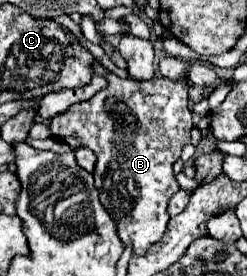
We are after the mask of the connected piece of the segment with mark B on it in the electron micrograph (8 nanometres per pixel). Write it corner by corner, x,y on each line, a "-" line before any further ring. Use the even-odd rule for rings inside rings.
116,74
108,76
108,86
94,94
90,100
70,106
66,112
50,118
50,132
54,138
66,142
72,148
86,146
96,154
94,184
100,192
100,202
106,212
112,216
118,236
124,238
124,244
132,246
134,256
144,256
152,244
156,244
168,226
168,202
174,192
180,190
172,164
180,158
182,148
190,142
192,130
192,110
188,100
188,82
186,80
134,80
118,78

